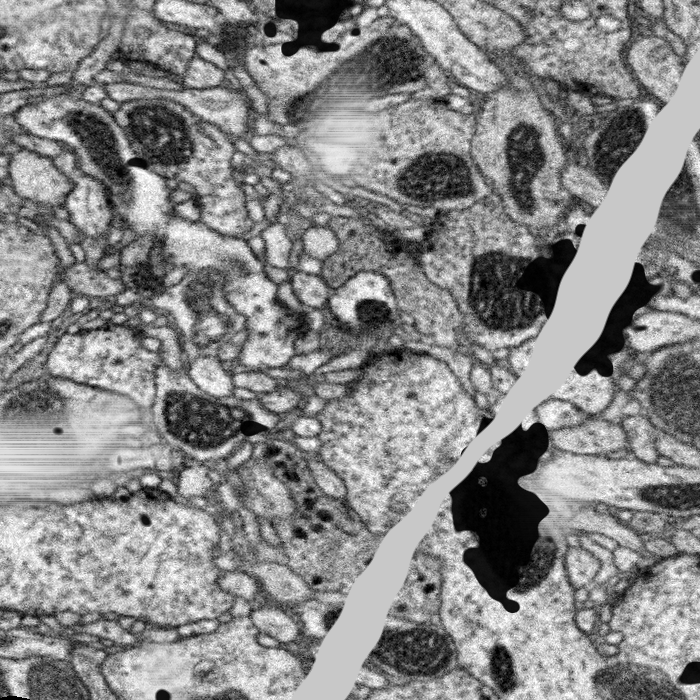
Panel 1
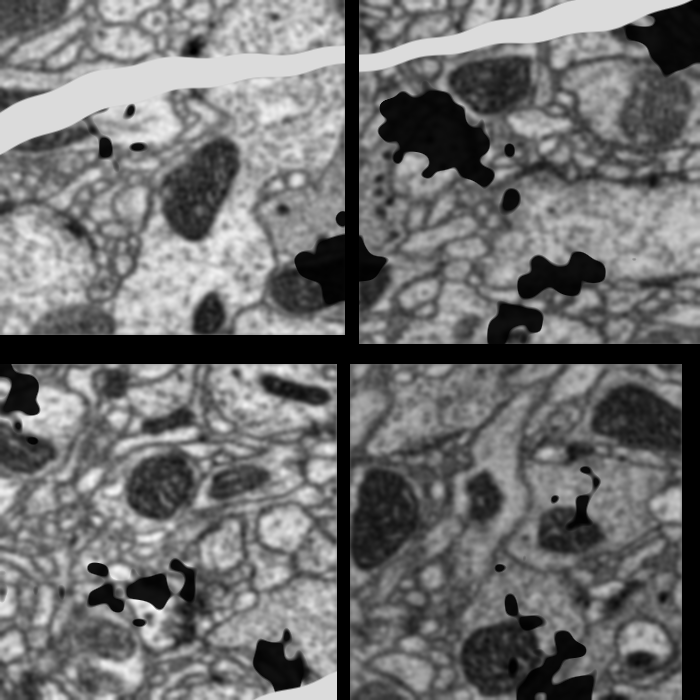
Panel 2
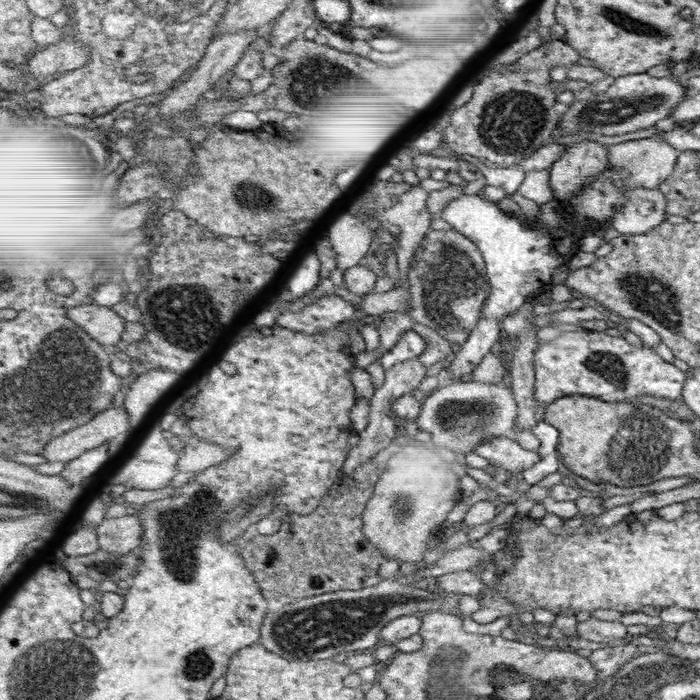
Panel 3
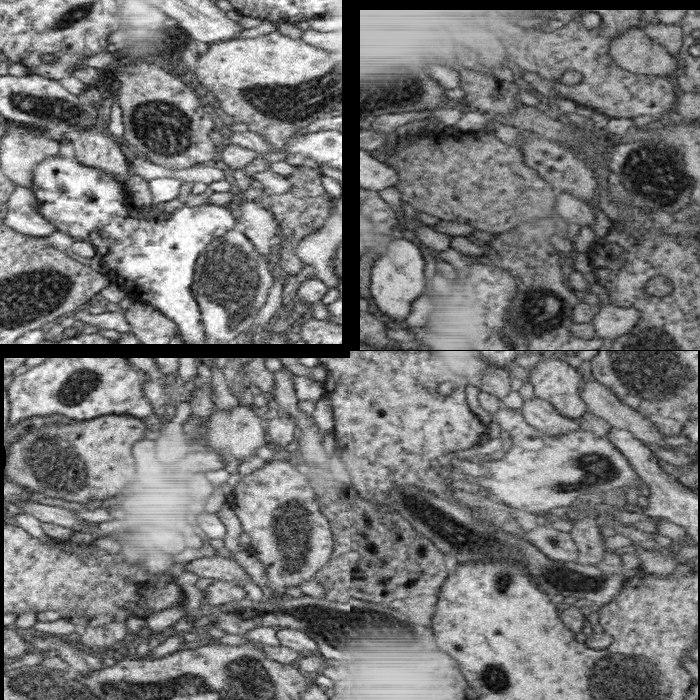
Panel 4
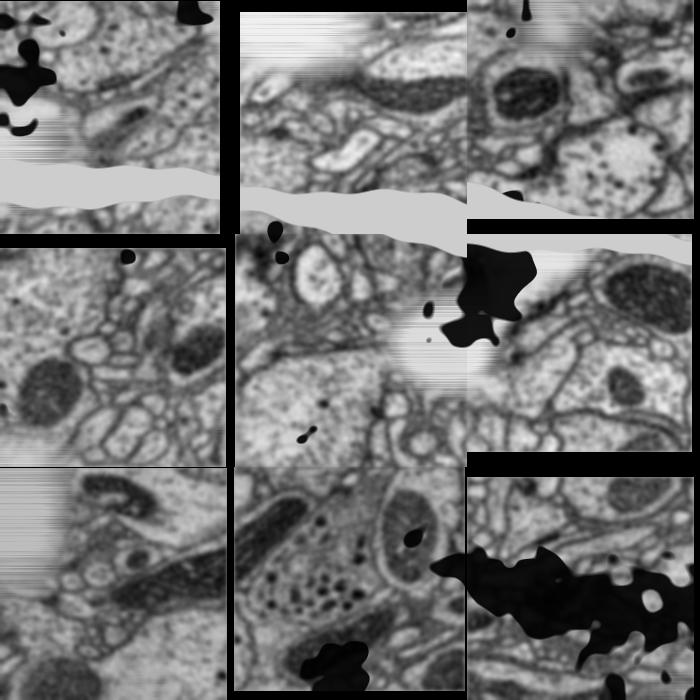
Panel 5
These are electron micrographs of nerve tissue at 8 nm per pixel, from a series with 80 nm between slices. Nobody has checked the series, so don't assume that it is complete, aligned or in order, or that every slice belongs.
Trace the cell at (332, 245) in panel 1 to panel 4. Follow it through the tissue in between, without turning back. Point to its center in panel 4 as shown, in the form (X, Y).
(315, 249)

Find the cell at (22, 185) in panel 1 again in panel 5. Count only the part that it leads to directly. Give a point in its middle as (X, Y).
(671, 113)

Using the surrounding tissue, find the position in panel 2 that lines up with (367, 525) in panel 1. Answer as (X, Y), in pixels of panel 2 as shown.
(317, 180)

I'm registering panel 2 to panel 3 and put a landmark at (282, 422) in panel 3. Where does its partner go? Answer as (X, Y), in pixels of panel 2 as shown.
(296, 81)

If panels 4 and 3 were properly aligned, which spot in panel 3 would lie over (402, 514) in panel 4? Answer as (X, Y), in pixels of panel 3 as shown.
(283, 504)

